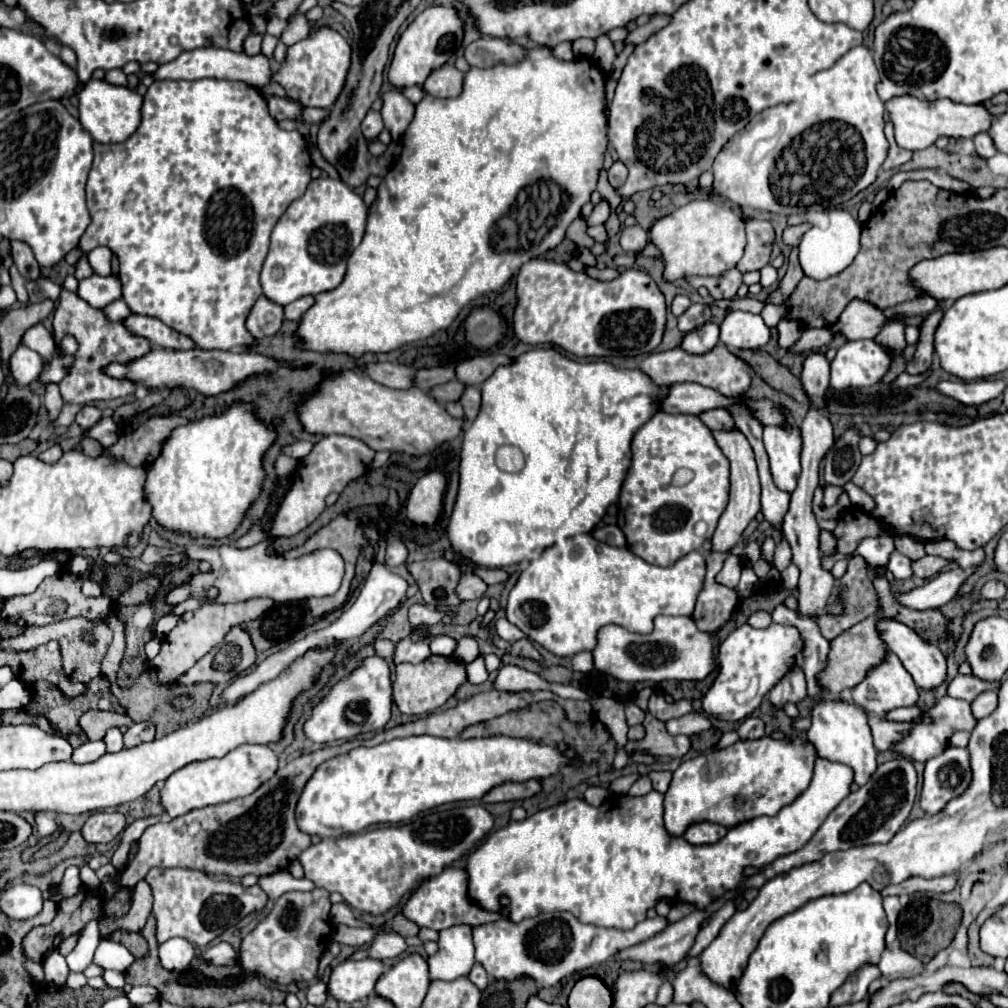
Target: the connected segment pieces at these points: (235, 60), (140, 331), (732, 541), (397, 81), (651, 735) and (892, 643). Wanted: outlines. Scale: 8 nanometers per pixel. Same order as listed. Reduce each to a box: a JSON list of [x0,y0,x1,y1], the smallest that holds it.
[[154,47,272,89],[124,315,196,349],[710,429,760,553],[388,5,464,89],[626,711,690,757],[878,619,946,689]]

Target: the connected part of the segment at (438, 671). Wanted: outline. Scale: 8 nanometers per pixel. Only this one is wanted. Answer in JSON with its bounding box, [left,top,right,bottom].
[394,655,466,715]

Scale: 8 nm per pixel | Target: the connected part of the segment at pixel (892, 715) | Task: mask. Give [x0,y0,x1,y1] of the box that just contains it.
[884,707,923,721]

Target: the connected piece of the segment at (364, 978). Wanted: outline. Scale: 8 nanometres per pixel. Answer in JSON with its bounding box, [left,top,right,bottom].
[328,959,384,1001]

